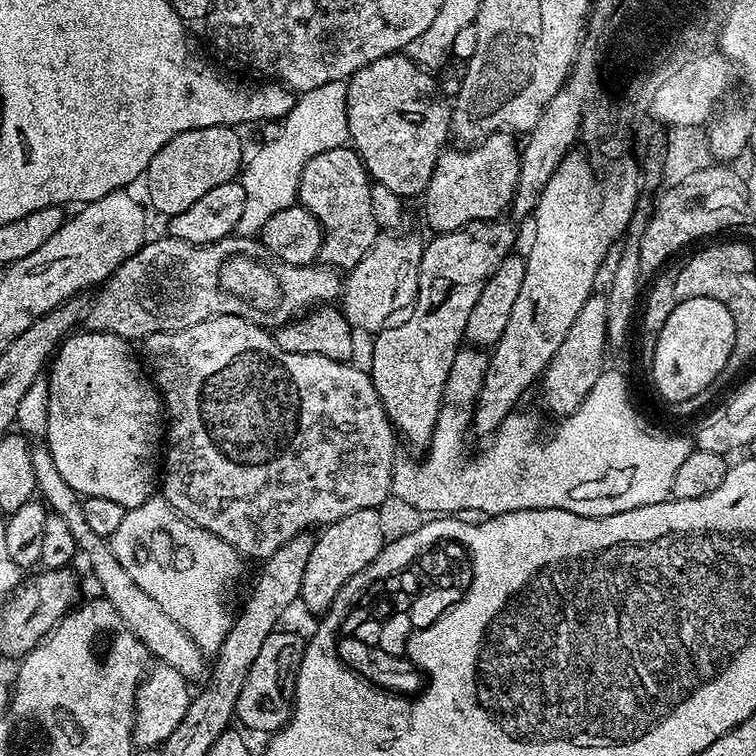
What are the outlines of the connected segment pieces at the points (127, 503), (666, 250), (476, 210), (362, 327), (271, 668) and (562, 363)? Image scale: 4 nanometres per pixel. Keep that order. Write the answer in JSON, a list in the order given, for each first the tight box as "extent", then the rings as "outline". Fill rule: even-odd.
[{"extent":[46,330,162,510],"outline":[[[80,330],[75,334],[69,335],[61,343],[58,351],[51,357],[50,371],[46,376],[49,386],[46,447],[50,450],[50,456],[54,458],[54,466],[58,466],[58,474],[62,474],[62,478],[66,478],[66,482],[69,483],[73,490],[79,492],[81,497],[110,498],[113,502],[118,502],[126,510],[129,508],[137,508],[139,504],[146,502],[157,491],[158,465],[162,460],[162,397],[155,383],[146,375],[137,353],[136,356],[132,353],[132,348],[133,345],[129,341],[122,339],[121,336],[106,334],[105,332]]]},{"extent":[638,166,753,277],"outline":[[[705,166],[686,178],[686,182],[659,193],[652,209],[652,217],[646,226],[646,234],[642,234],[640,239],[638,270],[641,277],[655,277],[669,263],[668,256],[674,255],[679,248],[684,248],[703,236],[736,228],[753,215],[744,179],[730,166],[716,167],[720,168]]]},{"extent":[424,132,520,233],"outline":[[[495,132],[485,140],[473,143],[471,146],[445,147],[440,157],[436,159],[434,170],[430,174],[430,182],[424,187],[424,216],[433,229],[433,233],[459,232],[461,228],[475,225],[477,222],[492,222],[503,212],[509,211],[512,198],[516,195],[518,178],[520,177],[520,151],[513,137],[507,132]]]},{"extent":[342,234,425,333],"outline":[[[400,234],[377,235],[374,246],[364,255],[362,262],[347,269],[343,277],[342,311],[357,333],[379,333],[389,321],[411,309],[412,301],[416,299],[425,241],[416,236],[396,235]]]},{"extent":[236,630,305,734],"outline":[[[277,630],[262,642],[262,651],[254,658],[254,666],[250,666],[250,674],[246,674],[246,682],[242,682],[242,692],[238,694],[236,711],[237,721],[245,724],[243,727],[249,733],[268,732],[275,734],[288,723],[294,707],[296,691],[296,675],[302,662],[305,641],[299,640],[292,632]]]},{"extent":[542,294,609,418],"outline":[[[593,294],[578,310],[578,318],[570,325],[562,346],[554,353],[554,358],[546,366],[542,377],[544,384],[544,404],[556,418],[569,416],[590,394],[594,382],[605,372],[604,355],[609,355],[608,347],[608,302],[603,295]]]}]

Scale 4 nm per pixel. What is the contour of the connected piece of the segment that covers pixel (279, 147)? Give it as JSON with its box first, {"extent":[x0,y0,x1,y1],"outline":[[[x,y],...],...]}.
{"extent":[235,80,349,237],"outline":[[[339,80],[301,93],[295,106],[284,117],[279,134],[245,161],[240,175],[245,191],[245,207],[242,210],[242,218],[238,220],[235,235],[257,237],[274,214],[297,201],[301,174],[306,162],[325,150],[342,148],[349,143],[347,89],[347,83]]]}

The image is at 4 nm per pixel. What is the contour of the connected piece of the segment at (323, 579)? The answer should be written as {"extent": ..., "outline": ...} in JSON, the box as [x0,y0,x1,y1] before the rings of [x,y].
{"extent":[299,508,386,614],"outline":[[[374,508],[354,510],[354,514],[346,514],[346,518],[338,518],[338,522],[321,527],[314,550],[310,550],[310,559],[306,562],[306,574],[302,574],[302,588],[299,603],[305,604],[315,614],[327,612],[338,590],[384,549],[386,535],[384,536],[384,520],[381,513]]]}

